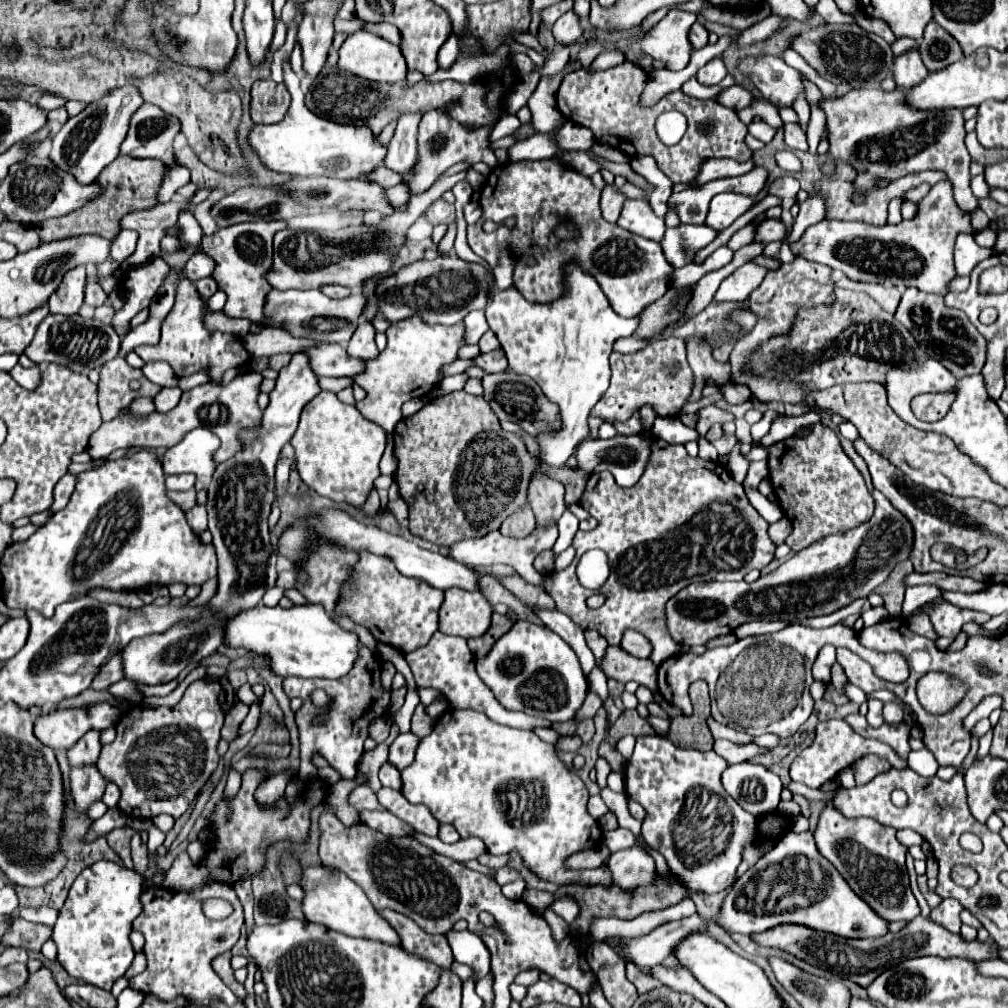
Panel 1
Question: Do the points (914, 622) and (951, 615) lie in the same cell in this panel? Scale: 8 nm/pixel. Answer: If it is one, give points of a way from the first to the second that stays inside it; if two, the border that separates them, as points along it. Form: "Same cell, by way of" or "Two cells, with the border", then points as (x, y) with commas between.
Two cells, with the border (923, 611), (930, 617), (934, 630), (936, 631), (936, 634), (939, 637)

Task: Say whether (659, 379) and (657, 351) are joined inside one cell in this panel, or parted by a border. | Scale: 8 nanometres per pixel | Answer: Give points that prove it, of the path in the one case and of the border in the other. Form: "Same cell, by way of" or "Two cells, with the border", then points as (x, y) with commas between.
Same cell, by way of (657, 365)

